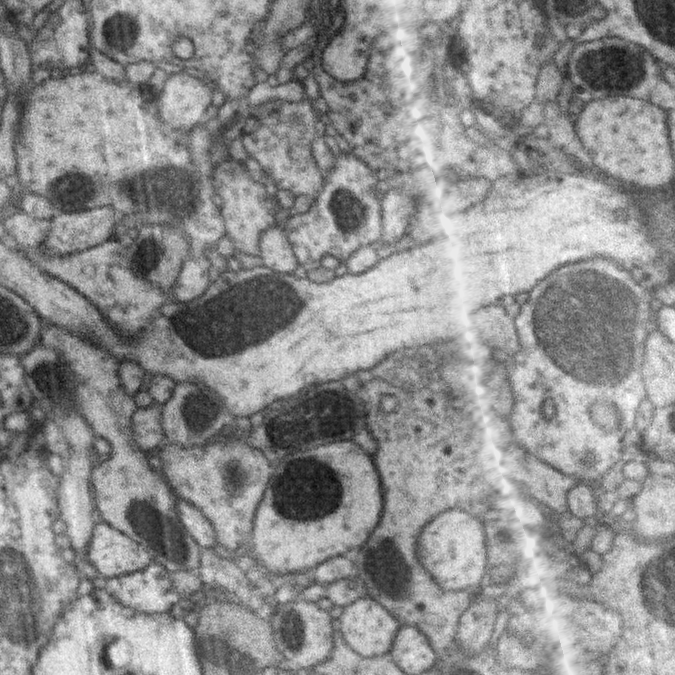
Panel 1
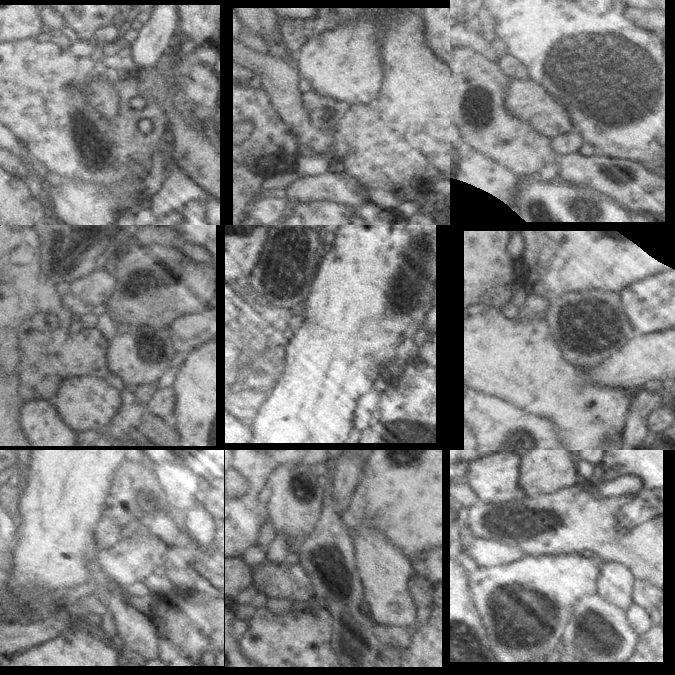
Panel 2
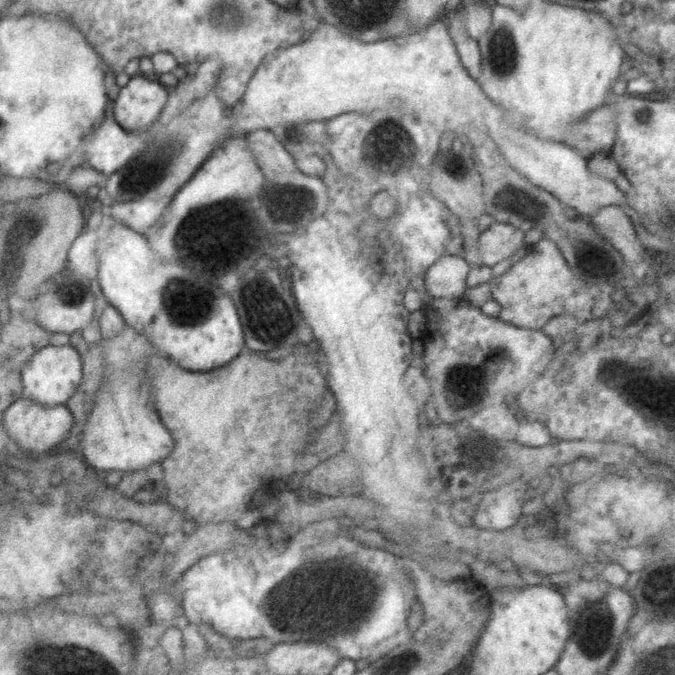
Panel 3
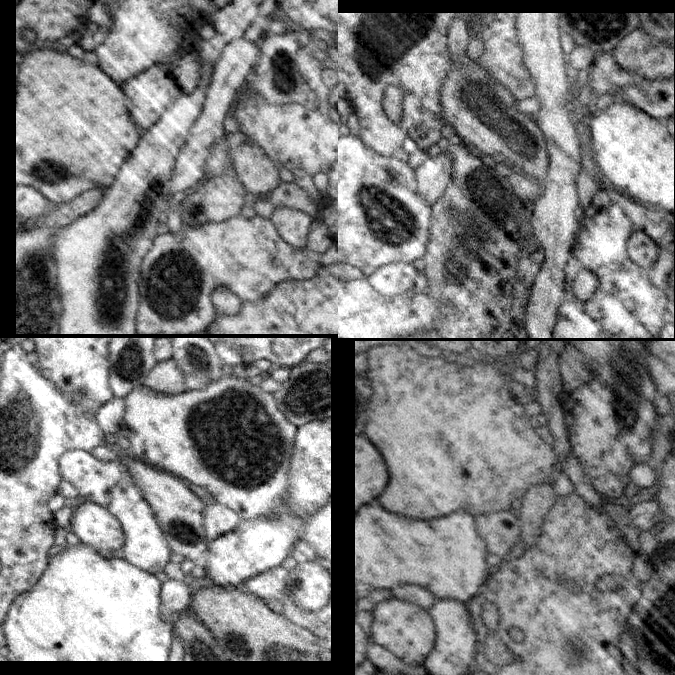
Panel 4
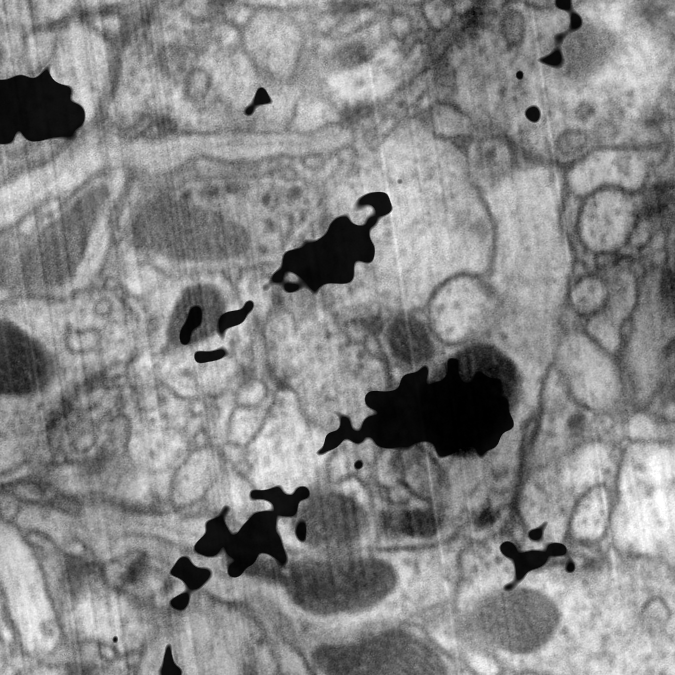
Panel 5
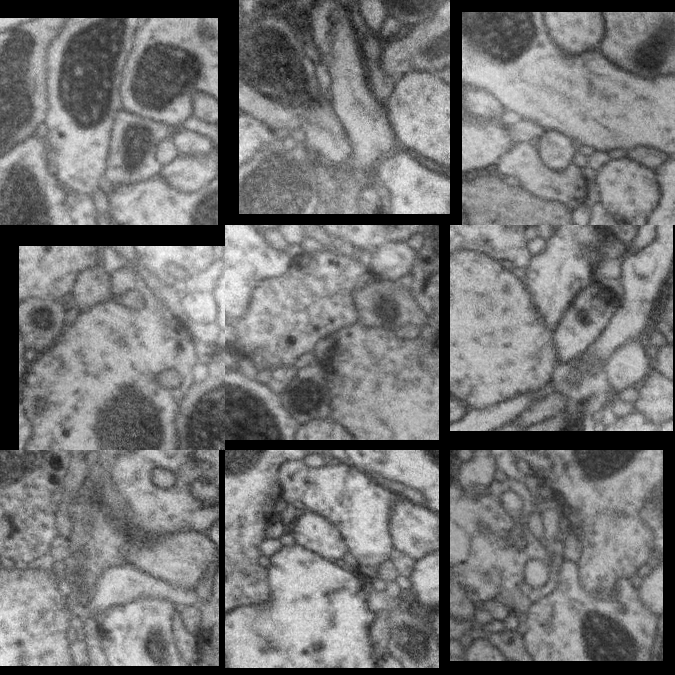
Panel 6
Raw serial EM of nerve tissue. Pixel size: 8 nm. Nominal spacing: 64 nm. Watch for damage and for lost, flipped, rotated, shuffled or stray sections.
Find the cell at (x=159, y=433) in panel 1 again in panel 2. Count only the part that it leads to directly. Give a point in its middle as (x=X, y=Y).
(x=614, y=581)

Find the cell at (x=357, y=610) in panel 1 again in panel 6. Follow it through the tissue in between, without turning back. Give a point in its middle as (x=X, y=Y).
(x=630, y=192)

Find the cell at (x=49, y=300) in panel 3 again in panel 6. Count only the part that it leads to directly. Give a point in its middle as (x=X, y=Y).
(x=556, y=151)

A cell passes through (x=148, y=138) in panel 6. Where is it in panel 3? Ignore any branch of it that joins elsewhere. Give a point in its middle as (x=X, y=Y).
(x=300, y=139)

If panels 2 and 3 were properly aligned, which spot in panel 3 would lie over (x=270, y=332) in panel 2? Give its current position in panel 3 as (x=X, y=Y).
(x=298, y=373)

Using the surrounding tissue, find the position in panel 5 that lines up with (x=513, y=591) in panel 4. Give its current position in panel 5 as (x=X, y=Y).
(x=544, y=125)

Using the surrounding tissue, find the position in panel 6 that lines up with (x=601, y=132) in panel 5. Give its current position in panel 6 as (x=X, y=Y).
(x=43, y=438)

